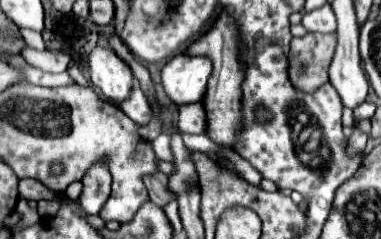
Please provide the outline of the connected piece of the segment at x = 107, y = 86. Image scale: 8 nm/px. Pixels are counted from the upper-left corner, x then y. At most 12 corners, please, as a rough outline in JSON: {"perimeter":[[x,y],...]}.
{"perimeter":[[112,50],[88,56],[92,84],[118,104],[134,84],[130,66]]}

